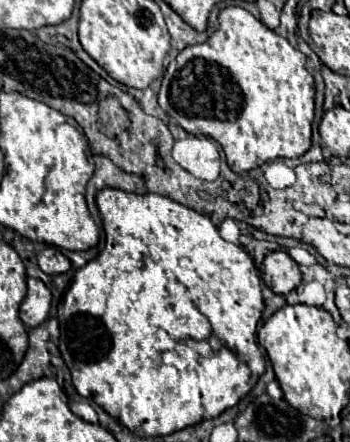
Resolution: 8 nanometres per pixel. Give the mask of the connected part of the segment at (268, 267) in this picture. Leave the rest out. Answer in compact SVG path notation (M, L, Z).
M272 251L264 257L264 283L278 295L286 295L302 283L298 263L286 251Z

